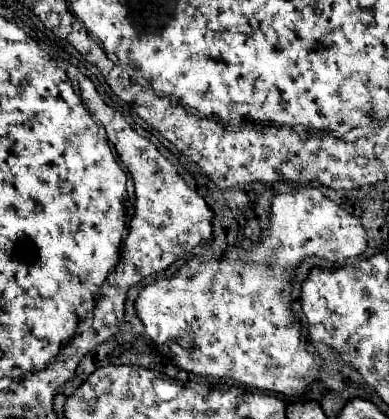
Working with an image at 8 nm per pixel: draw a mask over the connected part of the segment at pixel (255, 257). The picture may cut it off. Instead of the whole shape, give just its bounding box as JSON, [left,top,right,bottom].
[134,186,366,396]

